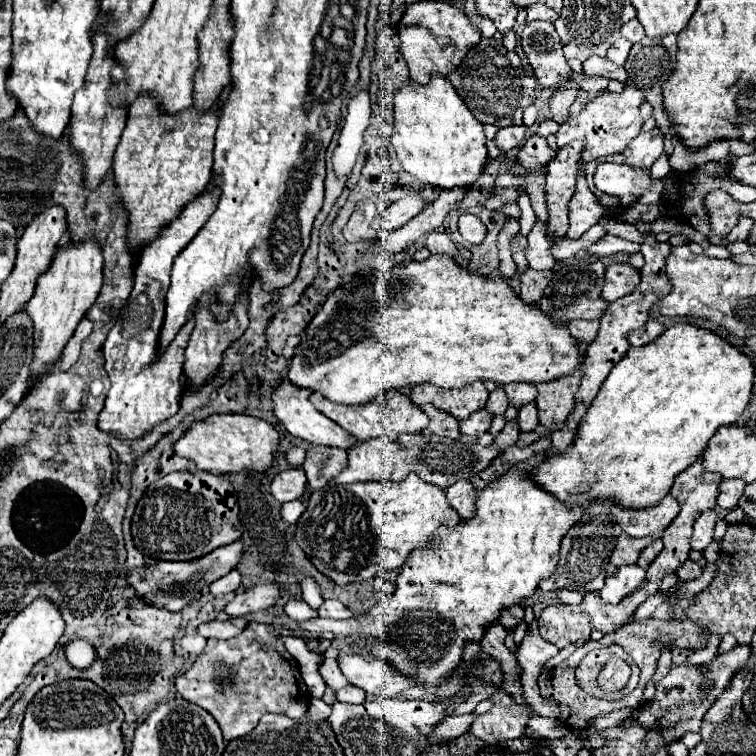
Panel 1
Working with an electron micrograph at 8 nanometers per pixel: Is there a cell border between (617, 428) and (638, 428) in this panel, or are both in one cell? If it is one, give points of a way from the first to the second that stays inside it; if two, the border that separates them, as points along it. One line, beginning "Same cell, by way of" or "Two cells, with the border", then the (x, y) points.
Same cell, by way of (627, 427)

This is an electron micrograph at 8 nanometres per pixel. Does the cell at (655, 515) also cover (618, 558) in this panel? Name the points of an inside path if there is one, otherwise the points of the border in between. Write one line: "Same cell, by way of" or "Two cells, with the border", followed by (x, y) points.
Two cells, with the border (623, 533), (626, 533), (628, 534), (628, 536), (633, 536), (636, 538), (643, 538), (646, 536), (653, 536), (661, 533)

